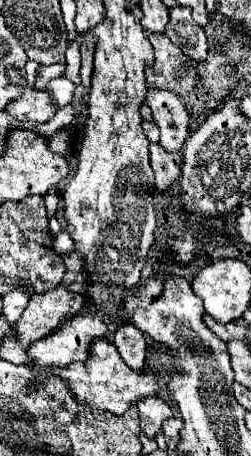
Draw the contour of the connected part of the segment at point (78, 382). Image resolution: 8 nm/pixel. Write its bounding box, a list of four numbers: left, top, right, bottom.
[55,338,161,416]

